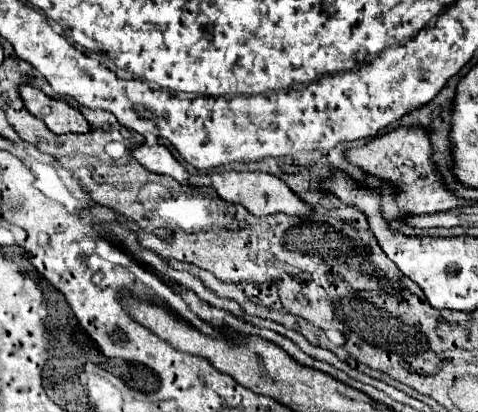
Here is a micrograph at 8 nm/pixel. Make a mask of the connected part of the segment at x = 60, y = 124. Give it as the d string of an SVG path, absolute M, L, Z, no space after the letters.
M20 85L20 97L24 99L26 109L42 119L52 133L88 133L90 123L82 117L82 113L70 107L62 99L50 99L40 89L30 85Z

